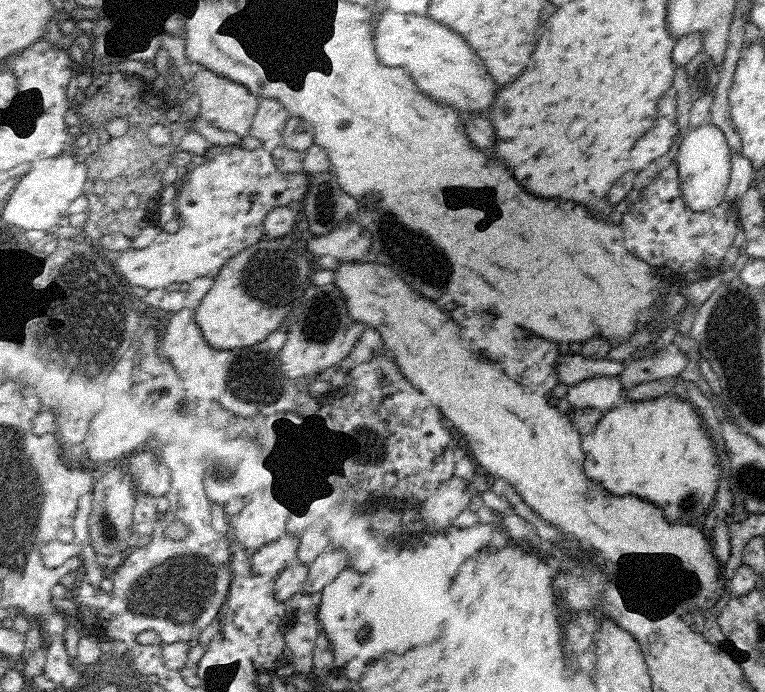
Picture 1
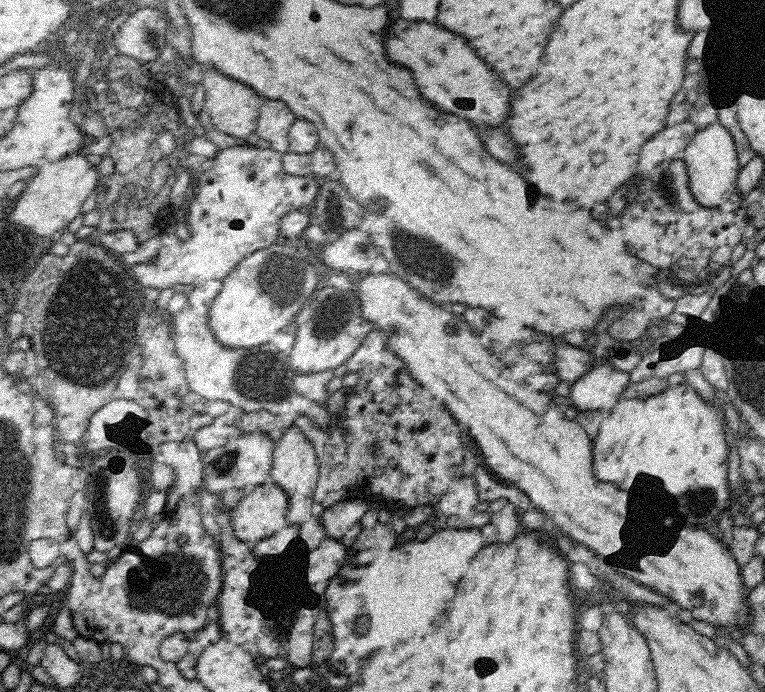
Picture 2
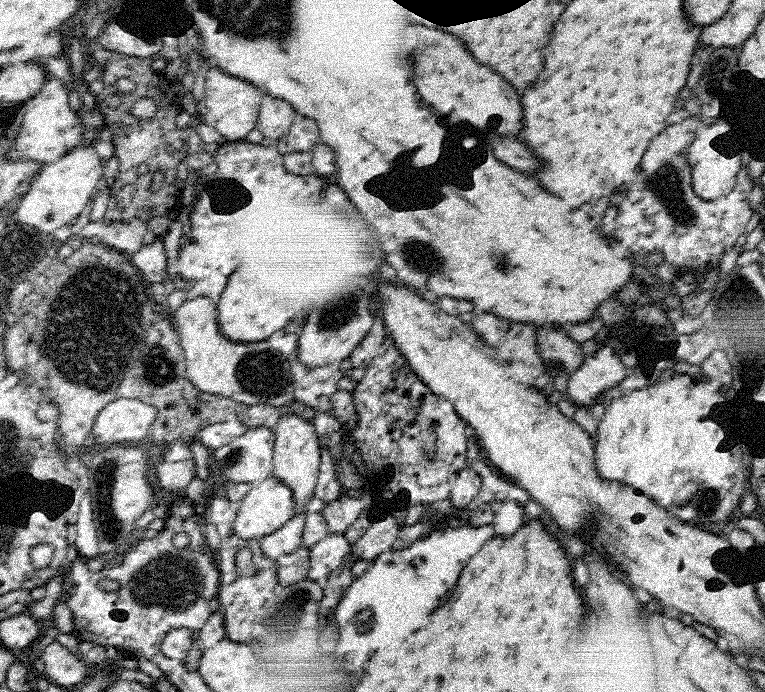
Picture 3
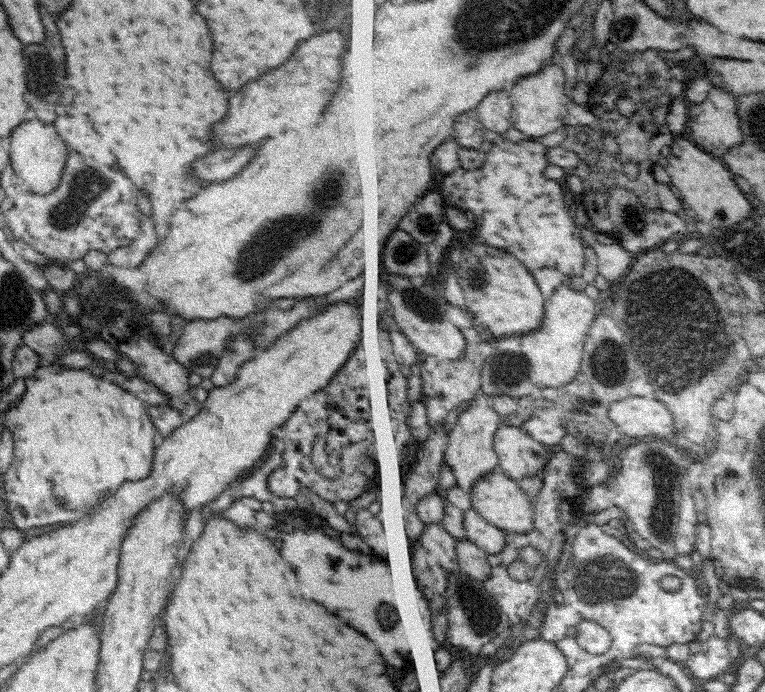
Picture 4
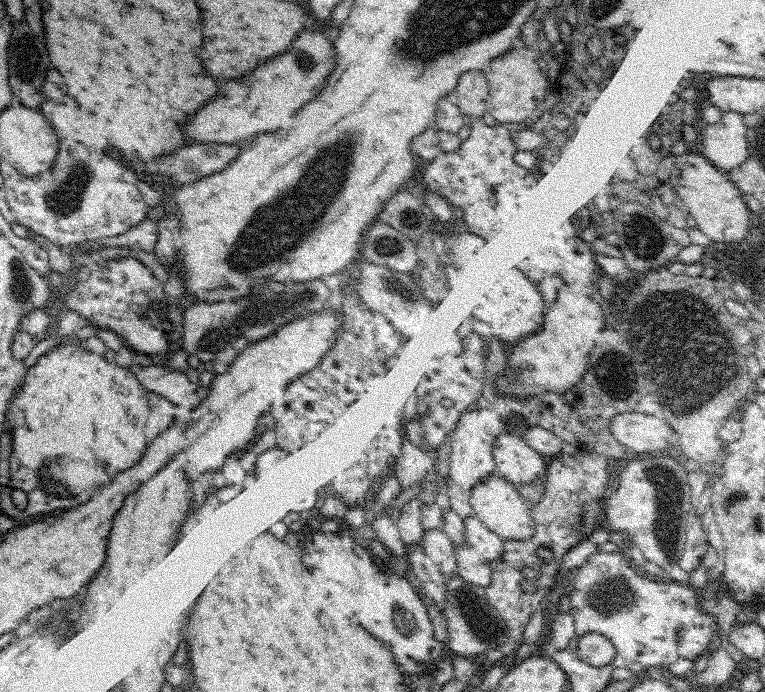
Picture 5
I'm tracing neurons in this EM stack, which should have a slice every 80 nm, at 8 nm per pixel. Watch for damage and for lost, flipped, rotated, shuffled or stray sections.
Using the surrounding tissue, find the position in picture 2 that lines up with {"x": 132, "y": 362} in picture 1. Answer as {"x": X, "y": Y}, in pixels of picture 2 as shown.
{"x": 138, "y": 365}

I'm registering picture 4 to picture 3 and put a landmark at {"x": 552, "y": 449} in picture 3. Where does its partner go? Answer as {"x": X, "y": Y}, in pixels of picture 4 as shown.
{"x": 201, "y": 450}

